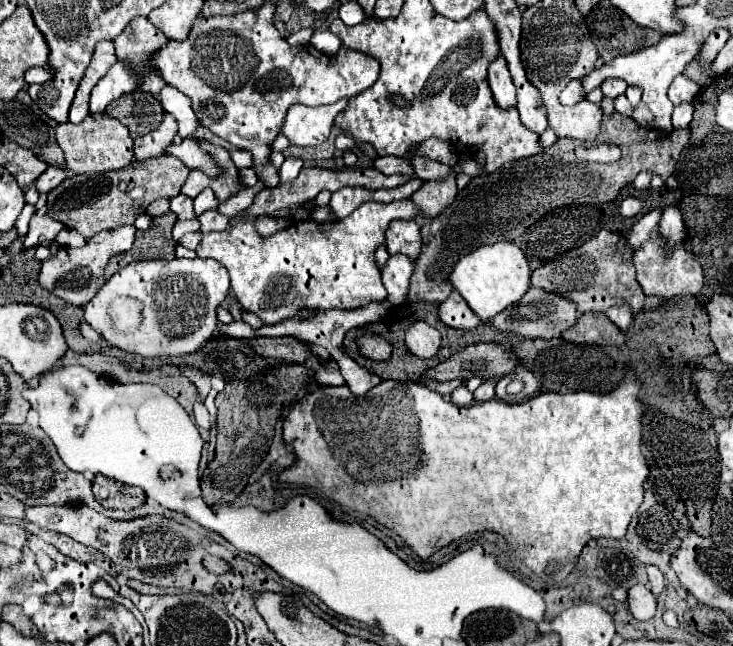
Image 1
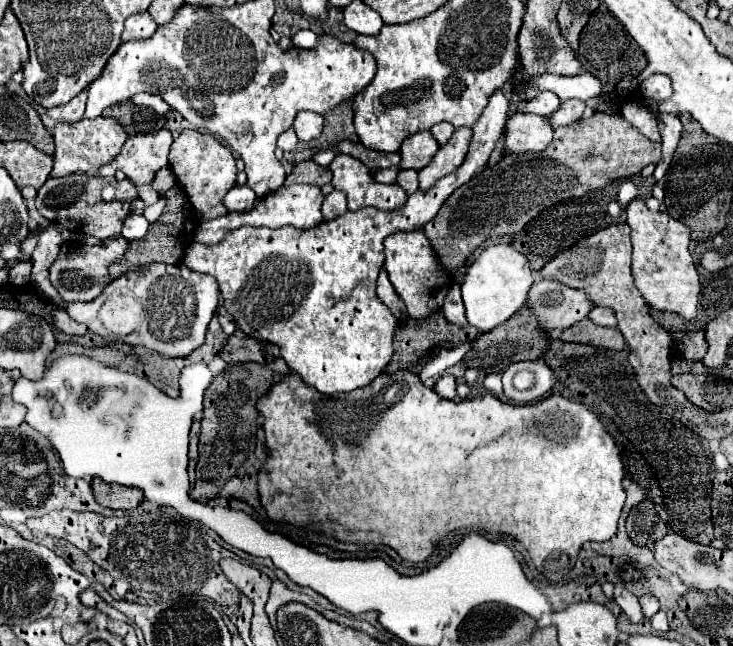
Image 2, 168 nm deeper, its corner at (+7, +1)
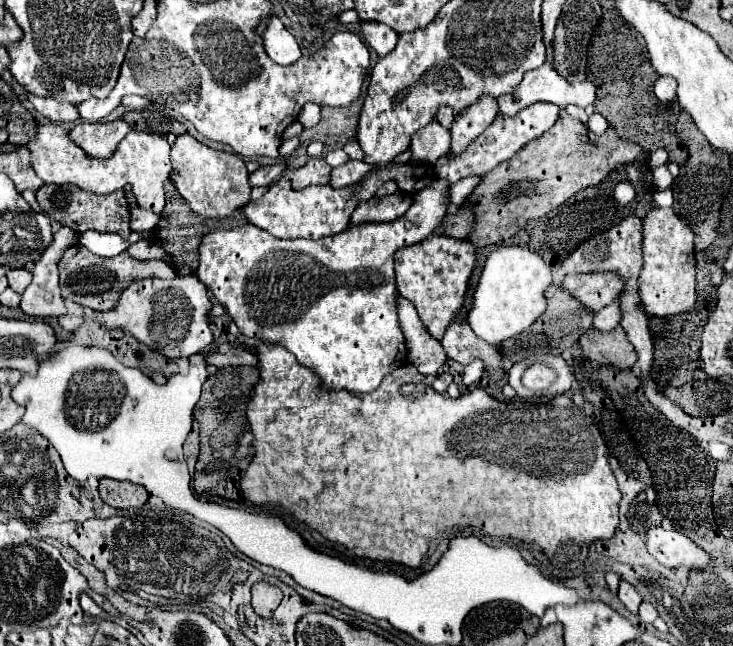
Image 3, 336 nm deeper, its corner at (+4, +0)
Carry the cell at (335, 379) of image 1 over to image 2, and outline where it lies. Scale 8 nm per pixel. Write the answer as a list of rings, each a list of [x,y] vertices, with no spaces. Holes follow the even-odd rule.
[[[502,90],[494,92],[488,106],[484,108],[478,122],[472,126],[474,136],[470,142],[470,150],[462,166],[438,180],[438,184],[430,186],[428,190],[416,190],[408,196],[408,202],[392,212],[382,212],[376,208],[362,208],[356,212],[346,212],[334,220],[322,222],[310,230],[298,228],[254,228],[254,226],[240,226],[234,232],[228,232],[214,246],[206,246],[194,242],[184,258],[184,264],[202,274],[210,274],[216,278],[220,286],[220,294],[224,300],[224,308],[234,318],[236,326],[250,338],[276,344],[280,348],[280,356],[286,360],[288,368],[298,372],[302,380],[316,388],[318,392],[330,396],[336,392],[352,392],[356,388],[364,388],[372,382],[384,366],[392,358],[392,338],[396,328],[396,318],[380,302],[376,296],[376,280],[378,272],[384,264],[384,240],[396,232],[412,232],[422,228],[430,222],[440,206],[450,198],[450,194],[466,184],[472,176],[480,174],[484,164],[498,142],[508,112],[508,98]]]

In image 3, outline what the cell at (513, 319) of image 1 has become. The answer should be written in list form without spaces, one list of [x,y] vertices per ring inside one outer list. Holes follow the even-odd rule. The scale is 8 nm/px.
[[[589,273],[567,275],[559,287],[573,295],[587,311],[597,313],[605,305],[613,303],[623,287],[623,281],[615,273]]]

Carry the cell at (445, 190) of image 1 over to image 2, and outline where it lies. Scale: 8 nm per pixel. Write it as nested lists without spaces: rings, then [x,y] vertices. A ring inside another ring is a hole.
[[[462,126],[462,128],[454,130],[454,134],[446,142],[446,146],[440,146],[440,150],[432,158],[432,162],[426,168],[422,168],[422,172],[418,172],[420,190],[428,190],[436,180],[440,180],[442,176],[460,168],[460,164],[466,158],[466,152],[468,152],[470,136],[472,136],[472,128]]]

